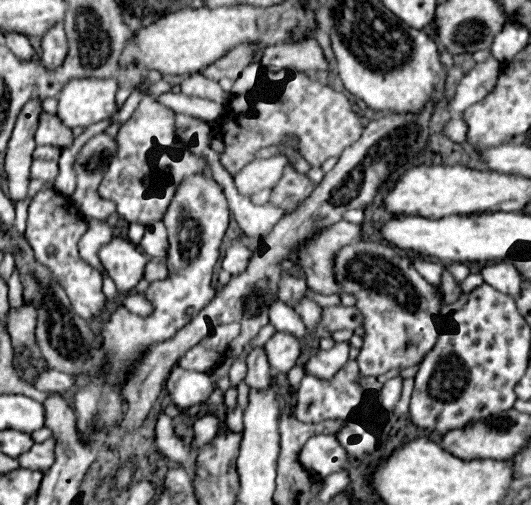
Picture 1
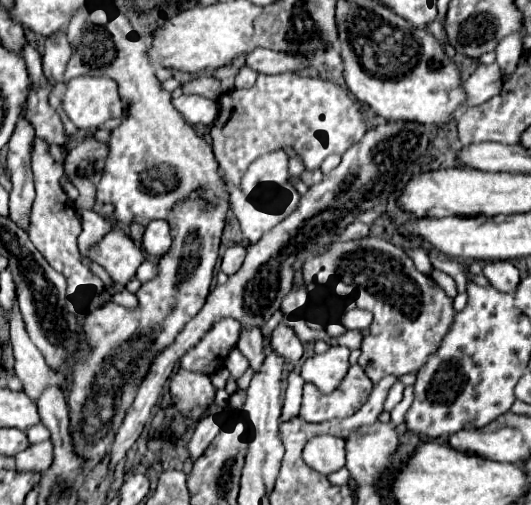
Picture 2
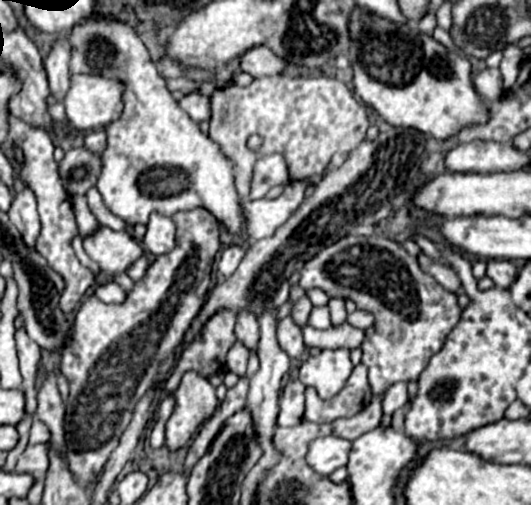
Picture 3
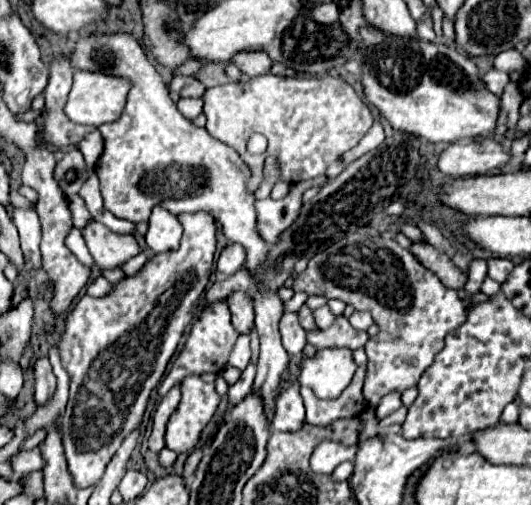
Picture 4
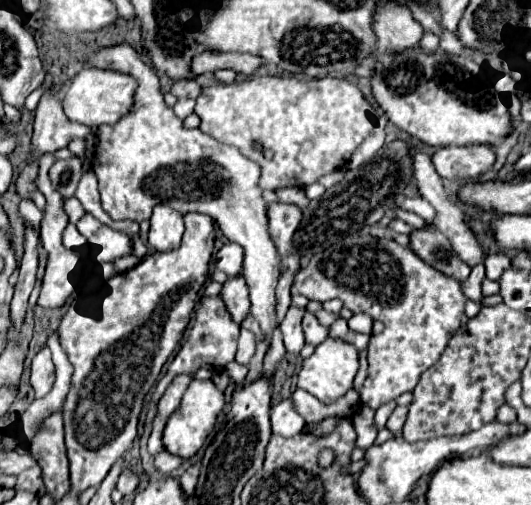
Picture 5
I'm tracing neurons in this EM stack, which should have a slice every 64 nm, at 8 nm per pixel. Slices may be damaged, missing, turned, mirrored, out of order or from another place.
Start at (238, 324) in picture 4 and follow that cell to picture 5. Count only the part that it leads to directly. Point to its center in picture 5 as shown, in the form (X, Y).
(235, 294)

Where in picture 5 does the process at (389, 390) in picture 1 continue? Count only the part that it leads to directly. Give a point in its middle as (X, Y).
(381, 418)

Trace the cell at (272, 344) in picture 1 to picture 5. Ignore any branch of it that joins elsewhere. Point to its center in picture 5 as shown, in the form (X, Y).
(293, 334)

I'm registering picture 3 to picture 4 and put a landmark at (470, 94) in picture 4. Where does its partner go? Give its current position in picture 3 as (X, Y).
(470, 94)

